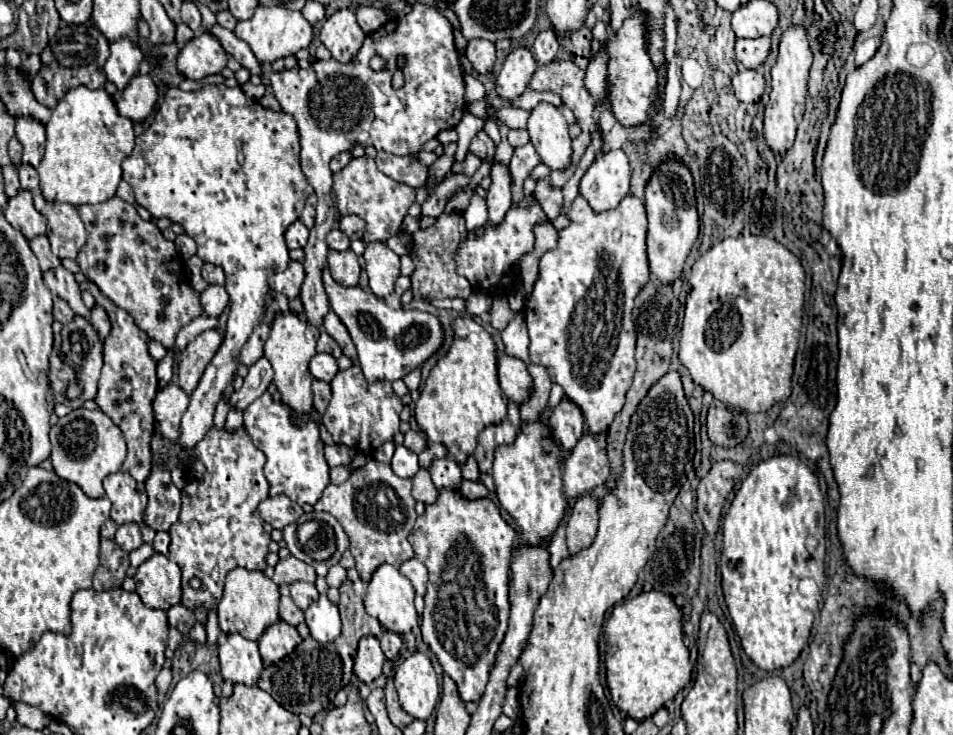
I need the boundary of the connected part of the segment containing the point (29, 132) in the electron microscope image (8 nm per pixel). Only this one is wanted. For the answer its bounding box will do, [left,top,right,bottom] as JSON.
[16,120,44,168]

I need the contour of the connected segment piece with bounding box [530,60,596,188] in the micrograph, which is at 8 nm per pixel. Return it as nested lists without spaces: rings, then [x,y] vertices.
[[[554,60],[552,64],[546,64],[544,68],[538,66],[538,70],[534,72],[534,76],[530,80],[530,88],[532,90],[538,90],[538,92],[550,90],[550,92],[560,94],[562,102],[574,112],[574,116],[578,118],[578,122],[582,126],[582,134],[572,142],[572,150],[574,150],[574,154],[572,154],[572,168],[566,168],[564,172],[552,172],[552,176],[550,176],[550,182],[552,182],[554,188],[562,188],[566,184],[566,180],[574,174],[574,170],[576,170],[576,166],[578,166],[578,162],[580,162],[586,146],[590,144],[590,130],[596,124],[596,120],[592,120],[594,118],[594,108],[596,108],[596,98],[586,90],[584,76],[586,76],[586,72],[582,68],[578,68],[572,60]]]

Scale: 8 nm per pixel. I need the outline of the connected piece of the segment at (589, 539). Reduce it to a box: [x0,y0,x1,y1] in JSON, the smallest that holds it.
[566,496,598,554]

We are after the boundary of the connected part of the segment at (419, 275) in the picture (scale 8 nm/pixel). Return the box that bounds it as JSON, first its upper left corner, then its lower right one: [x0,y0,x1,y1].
[412,214,472,298]

